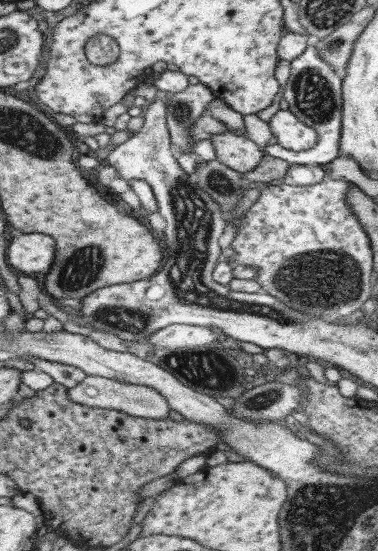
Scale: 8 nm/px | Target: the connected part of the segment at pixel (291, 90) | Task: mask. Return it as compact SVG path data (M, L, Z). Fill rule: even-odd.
M305 46L305 51L289 66L289 78L283 89L283 99L293 113L305 126L312 128L317 135L317 142L303 152L287 150L269 150L268 156L285 161L287 164L319 165L329 164L337 155L340 137L342 80L333 73L333 69L319 57L315 46Z

